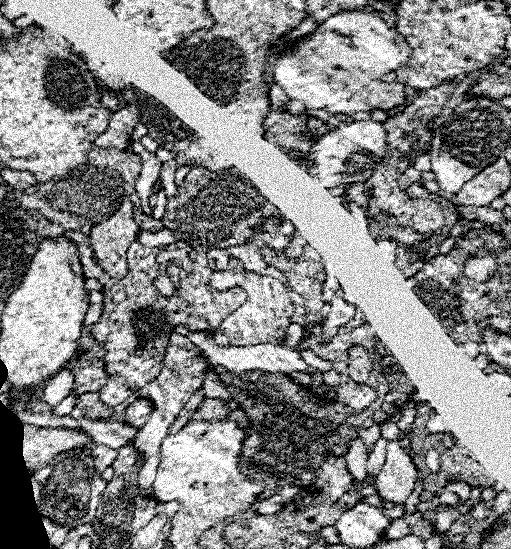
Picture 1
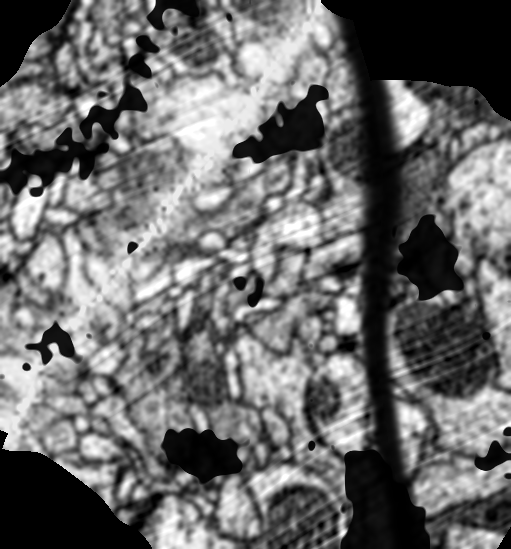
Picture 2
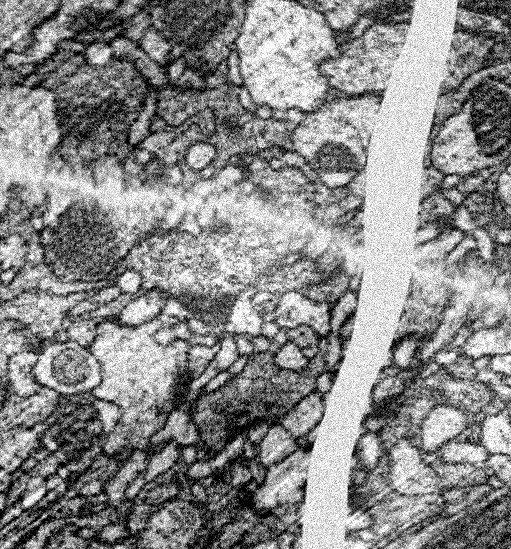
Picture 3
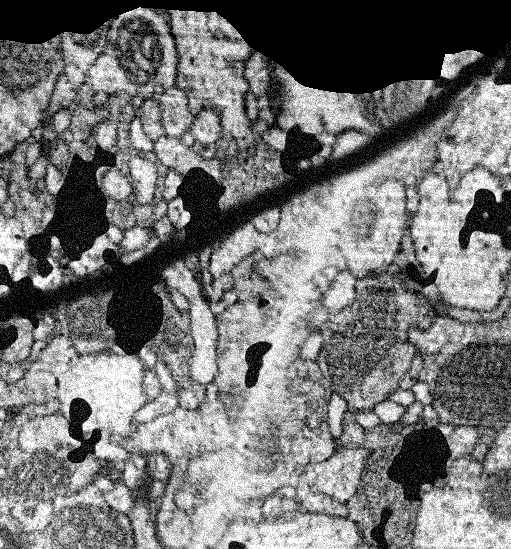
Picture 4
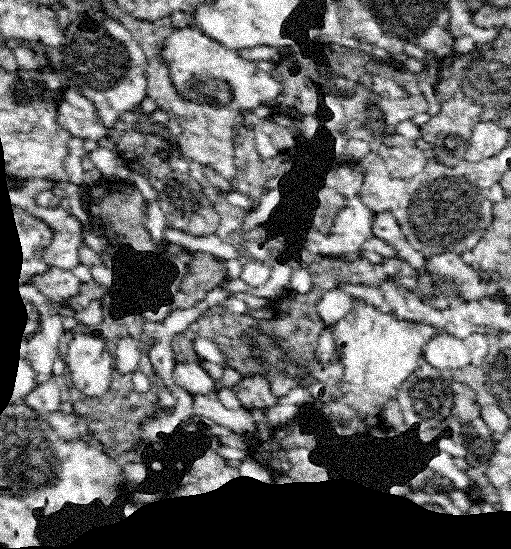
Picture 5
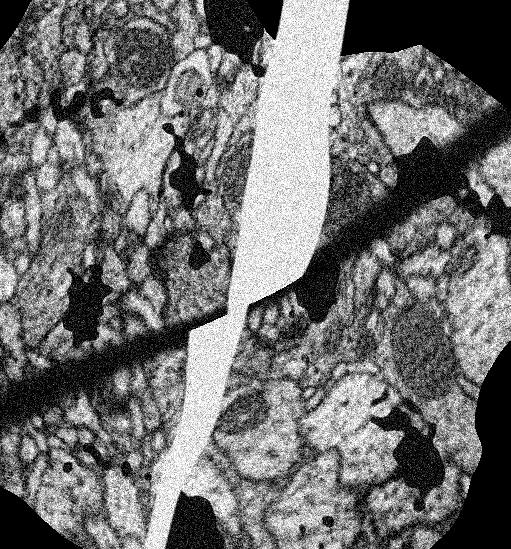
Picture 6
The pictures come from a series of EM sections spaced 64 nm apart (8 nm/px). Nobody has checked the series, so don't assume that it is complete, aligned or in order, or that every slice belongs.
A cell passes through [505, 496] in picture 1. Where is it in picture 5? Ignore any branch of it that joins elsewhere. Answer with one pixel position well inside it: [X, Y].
[45, 397]

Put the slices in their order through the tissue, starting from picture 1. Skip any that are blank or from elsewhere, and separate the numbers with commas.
1, 4, 2, 5, 6, 3

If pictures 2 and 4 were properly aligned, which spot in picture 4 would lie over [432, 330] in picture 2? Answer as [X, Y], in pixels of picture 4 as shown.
[466, 393]

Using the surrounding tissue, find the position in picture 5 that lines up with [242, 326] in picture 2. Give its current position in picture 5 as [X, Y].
[243, 192]

